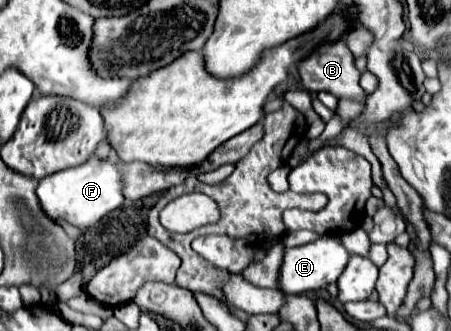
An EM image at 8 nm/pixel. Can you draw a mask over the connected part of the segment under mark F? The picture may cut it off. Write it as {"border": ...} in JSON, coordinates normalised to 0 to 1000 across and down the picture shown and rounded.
{"border":[[[204,468],[191,492],[173,505],[155,505],[89,541],[80,583],[93,613],[93,631],[120,668],[142,662],[177,692],[204,686],[217,662],[226,662],[235,644],[275,613],[275,553],[262,498],[266,486],[257,480],[217,480],[213,468]]]}

